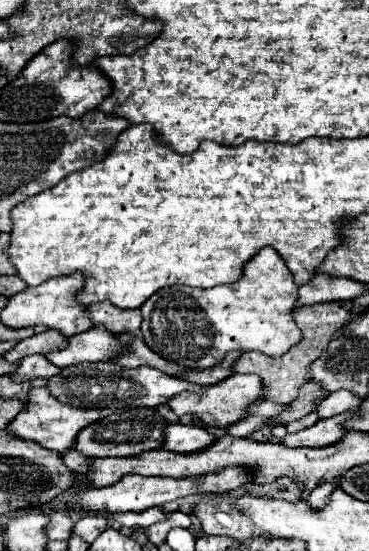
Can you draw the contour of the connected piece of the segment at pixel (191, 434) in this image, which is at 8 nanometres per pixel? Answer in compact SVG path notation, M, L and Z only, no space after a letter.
M181 422L169 424L165 426L163 434L165 434L163 448L171 452L181 452L181 454L203 450L215 442L215 436L195 422L193 424L181 424Z

